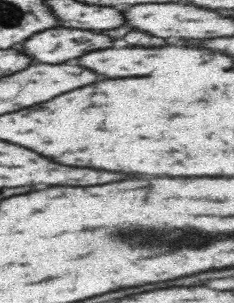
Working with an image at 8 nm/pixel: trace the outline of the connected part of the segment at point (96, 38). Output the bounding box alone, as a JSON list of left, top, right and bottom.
[21,28,111,64]

